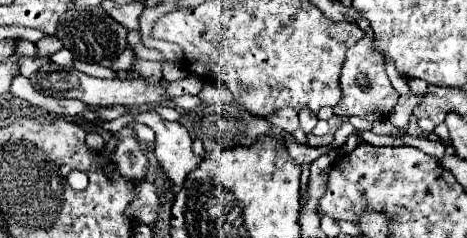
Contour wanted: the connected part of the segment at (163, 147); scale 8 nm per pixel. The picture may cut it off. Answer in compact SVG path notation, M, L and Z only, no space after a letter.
M155 111L139 113L135 117L137 123L143 123L155 131L155 157L161 163L165 177L171 183L181 185L189 171L199 165L199 157L191 151L191 135L179 123L171 123L161 119Z

